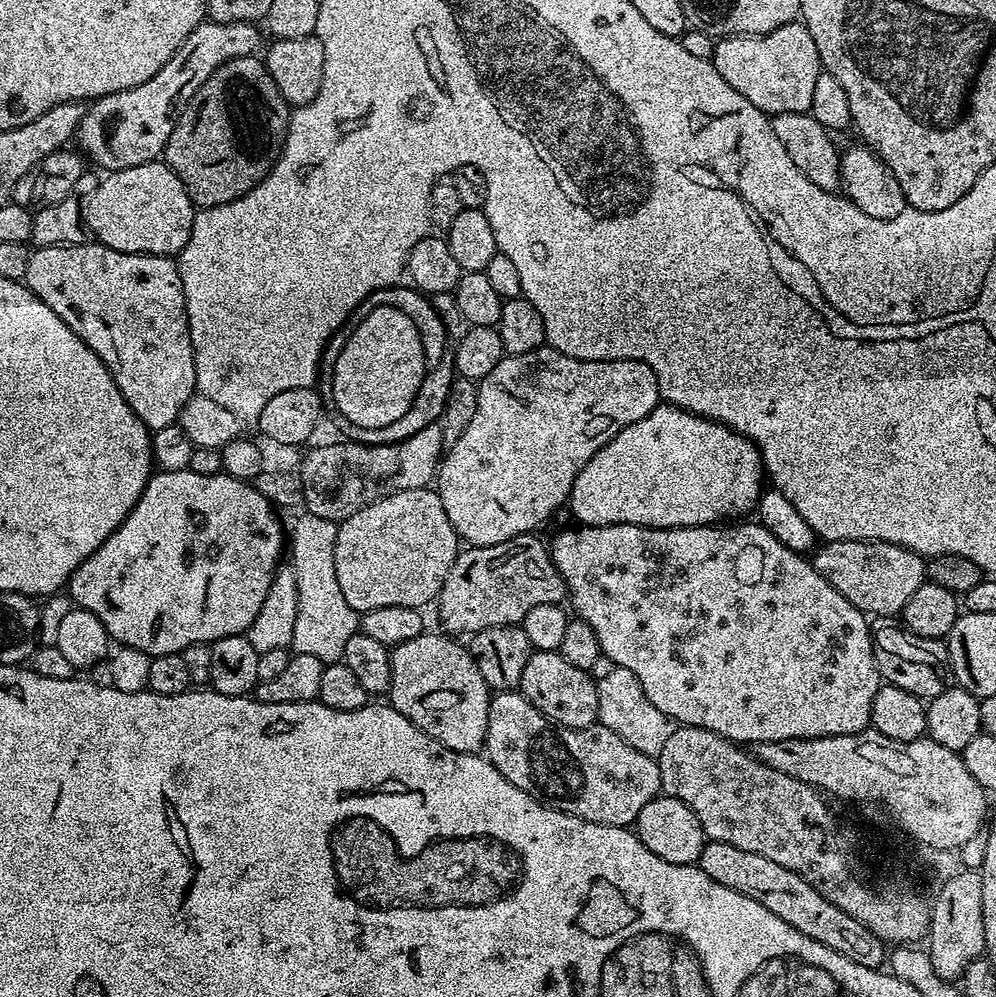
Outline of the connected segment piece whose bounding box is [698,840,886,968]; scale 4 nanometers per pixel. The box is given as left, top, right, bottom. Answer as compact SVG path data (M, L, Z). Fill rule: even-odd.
M708 840L705 843L698 861L698 867L714 882L722 886L730 886L730 890L738 890L738 894L746 894L746 898L754 898L754 902L762 902L770 914L778 914L782 922L794 926L806 938L814 942L822 942L822 946L830 946L830 950L838 950L846 958L858 962L862 966L880 968L886 960L886 945L879 940L858 918L850 918L834 902L826 902L810 882L803 880L794 870L786 870L786 866L778 866L778 862L770 862L770 858L762 858L762 854L750 854L750 850L738 850L738 846L730 846L726 842Z

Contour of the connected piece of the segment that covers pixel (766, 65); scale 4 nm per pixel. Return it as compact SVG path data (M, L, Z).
M793 22L786 26L778 26L778 30L770 30L765 36L725 36L716 40L716 49L711 58L712 65L758 110L767 112L769 117L787 112L806 112L814 99L814 85L818 82L820 73L820 59L818 46L814 46L814 38L810 38L810 30L803 22Z

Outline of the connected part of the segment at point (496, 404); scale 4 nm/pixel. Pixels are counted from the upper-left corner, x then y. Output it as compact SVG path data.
M547 346L530 354L505 354L478 387L478 410L470 426L445 451L434 481L450 526L461 541L477 548L535 533L539 524L565 507L582 466L627 424L646 418L662 400L658 378L646 362L579 360Z

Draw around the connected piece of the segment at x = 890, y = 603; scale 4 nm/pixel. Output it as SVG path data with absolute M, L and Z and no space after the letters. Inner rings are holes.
M829 540L810 556L814 570L857 610L872 618L903 613L910 594L926 583L926 560L914 550L877 540Z

